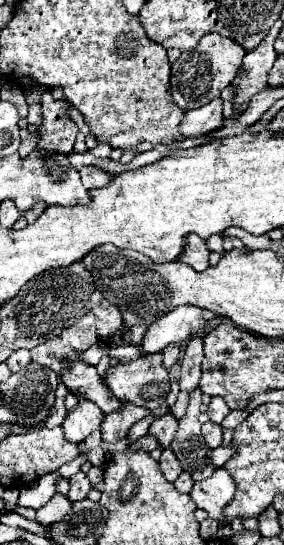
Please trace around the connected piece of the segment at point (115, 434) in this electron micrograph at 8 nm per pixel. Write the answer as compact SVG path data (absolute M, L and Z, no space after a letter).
M124 402L124 408L120 412L112 412L106 416L104 424L102 424L102 442L104 444L112 444L116 440L122 440L126 438L126 432L128 428L138 422L140 418L144 416L160 416L165 414L169 410L169 406L166 402L163 402L157 409L148 410L148 408L138 408L134 404L126 404Z

